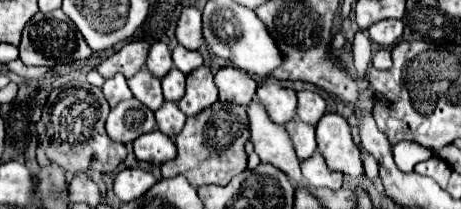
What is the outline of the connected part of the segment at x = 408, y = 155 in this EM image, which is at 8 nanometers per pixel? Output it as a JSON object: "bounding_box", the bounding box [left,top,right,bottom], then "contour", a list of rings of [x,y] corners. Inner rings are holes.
{"bounding_box":[393,141,433,171],"contour":[[[401,141],[393,147],[395,153],[395,163],[401,171],[413,171],[413,167],[429,157],[433,157],[433,151],[427,147],[421,147],[411,141]]]}

